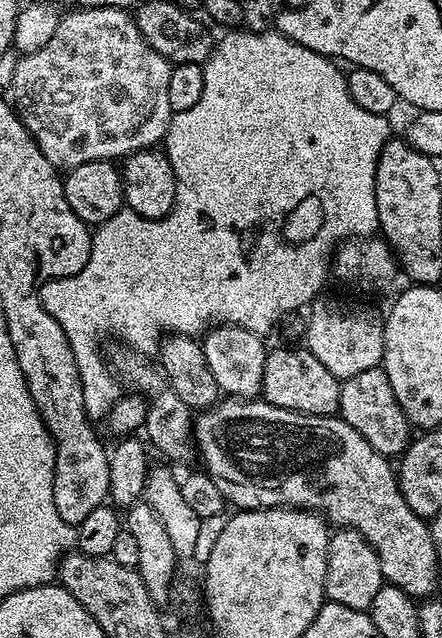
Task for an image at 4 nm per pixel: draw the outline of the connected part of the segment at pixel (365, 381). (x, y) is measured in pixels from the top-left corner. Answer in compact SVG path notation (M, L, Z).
M383 367L362 370L362 374L354 374L354 378L341 383L338 414L383 456L399 457L411 443L411 424L398 405L398 400L394 398L394 386L390 386L390 378L386 378Z

